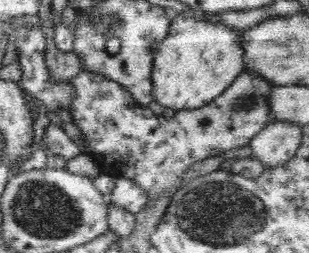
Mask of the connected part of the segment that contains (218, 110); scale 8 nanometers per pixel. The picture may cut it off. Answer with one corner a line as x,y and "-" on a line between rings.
80,71
72,81
77,98
70,112
73,123
80,128
85,138
85,141
76,140
82,147
82,154
90,154
99,164
101,172
107,175
112,175
116,179
120,177
134,179
148,191
148,200
177,187
178,177
196,161
248,145
268,123
270,109
267,108
267,96
273,87
262,78
256,76
252,78
250,74
242,72
238,80
234,80
234,84
222,96
218,96
202,108
181,111
172,118
166,118
165,114
156,116
149,106
138,103
136,97
124,85
102,73

